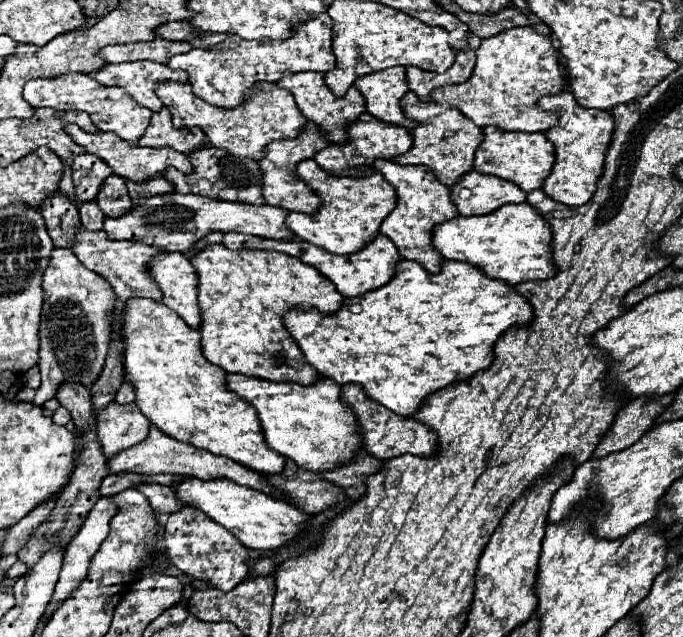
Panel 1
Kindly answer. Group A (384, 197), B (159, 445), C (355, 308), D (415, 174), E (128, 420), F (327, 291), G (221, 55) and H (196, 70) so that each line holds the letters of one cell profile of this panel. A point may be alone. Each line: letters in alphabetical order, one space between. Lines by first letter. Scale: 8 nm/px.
A
B
C
D
E
F
G H

